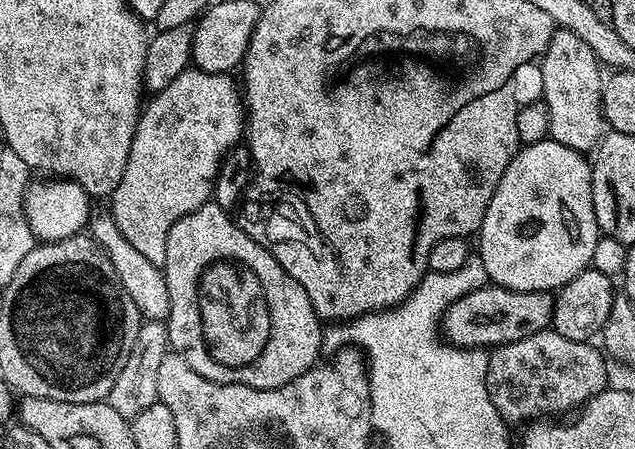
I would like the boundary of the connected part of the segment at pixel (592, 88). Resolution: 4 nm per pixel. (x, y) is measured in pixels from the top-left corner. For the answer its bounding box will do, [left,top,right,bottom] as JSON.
[539,29,605,152]

